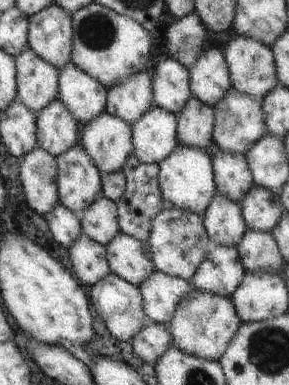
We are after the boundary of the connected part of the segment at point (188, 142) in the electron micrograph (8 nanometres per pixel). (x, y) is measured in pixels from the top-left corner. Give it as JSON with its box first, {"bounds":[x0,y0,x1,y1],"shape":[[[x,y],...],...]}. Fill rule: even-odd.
{"bounds":[176,97,212,152],"shape":[[[189,97],[185,106],[176,114],[176,141],[179,145],[205,152],[205,148],[212,142],[212,109],[195,97]]]}

